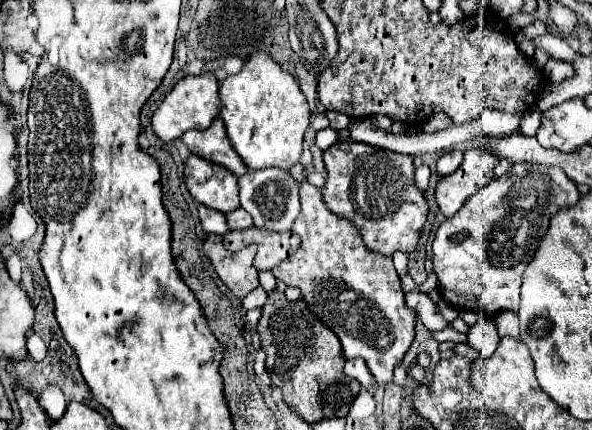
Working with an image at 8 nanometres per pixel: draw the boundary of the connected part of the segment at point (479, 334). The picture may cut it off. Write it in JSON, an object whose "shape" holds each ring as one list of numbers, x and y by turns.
{"shape":[[481,315,479,321,471,327,467,343,475,347,483,359,489,359,499,345,499,335,497,335,497,327,493,319,487,315]]}

